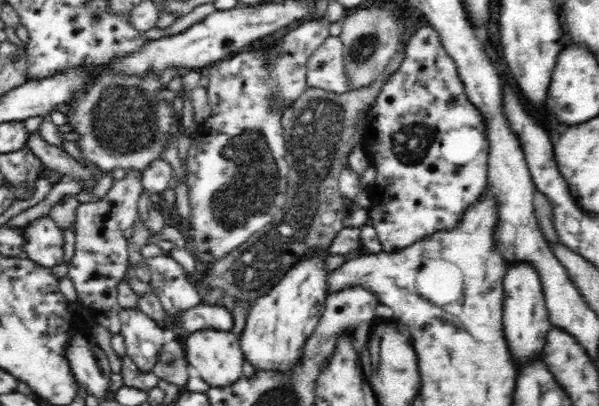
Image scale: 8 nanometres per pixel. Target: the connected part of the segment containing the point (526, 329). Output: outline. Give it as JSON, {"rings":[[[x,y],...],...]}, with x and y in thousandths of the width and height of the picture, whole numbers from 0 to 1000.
{"rings":[[[855,645],[848,655],[840,687],[841,744],[840,744],[840,798],[845,820],[846,850],[851,867],[860,877],[866,897],[871,884],[905,869],[910,830],[922,805],[915,786],[915,766],[905,700],[902,700],[900,665],[886,645]]]}

